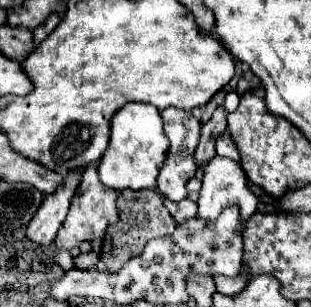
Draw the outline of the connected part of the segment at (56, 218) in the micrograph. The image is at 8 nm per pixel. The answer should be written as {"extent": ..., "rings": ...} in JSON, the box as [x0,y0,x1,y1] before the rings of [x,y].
{"extent":[25,170,81,246],"rings":[[[79,170],[67,172],[65,184],[57,190],[57,194],[49,194],[43,200],[41,208],[37,210],[37,214],[29,222],[27,234],[25,234],[27,240],[37,242],[41,246],[49,246],[49,244],[55,242],[57,230],[61,228],[61,224],[63,224],[63,220],[67,216],[67,210],[69,210],[73,194],[75,194],[75,190],[79,186],[79,180],[81,180]]]}

